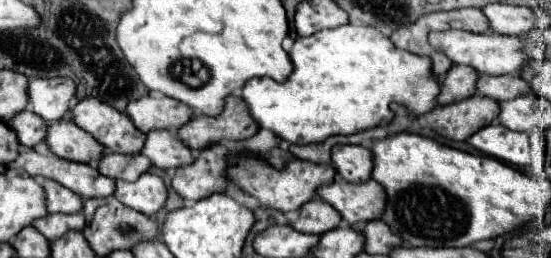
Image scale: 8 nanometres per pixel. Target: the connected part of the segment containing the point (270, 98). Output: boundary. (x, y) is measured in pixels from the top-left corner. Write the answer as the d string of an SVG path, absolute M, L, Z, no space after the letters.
M345 24L319 30L307 38L297 38L289 56L295 70L285 82L279 84L271 78L251 78L243 88L243 100L259 126L275 132L289 144L317 144L333 134L355 134L375 128L385 120L391 122L391 104L405 106L413 118L437 108L435 94L439 94L439 80L435 74L431 74L431 58L421 58L407 50L399 50L385 34L371 26Z

